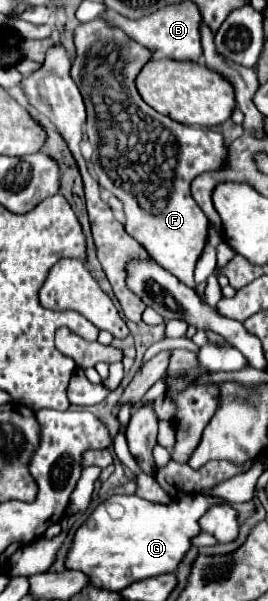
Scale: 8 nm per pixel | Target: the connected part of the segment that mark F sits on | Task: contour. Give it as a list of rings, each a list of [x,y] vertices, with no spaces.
[[[103,19],[81,23],[73,35],[75,41],[75,61],[71,67],[71,77],[77,83],[85,107],[87,107],[87,135],[93,145],[91,163],[97,173],[99,185],[109,189],[125,207],[125,231],[135,237],[153,259],[171,271],[181,283],[195,287],[193,271],[207,239],[209,219],[191,197],[191,181],[203,171],[211,171],[223,165],[227,147],[223,145],[221,133],[213,133],[201,127],[187,127],[173,119],[159,115],[145,107],[143,99],[135,91],[135,75],[141,71],[143,63],[151,59],[151,53],[129,39],[123,39],[119,29],[107,27]]]

